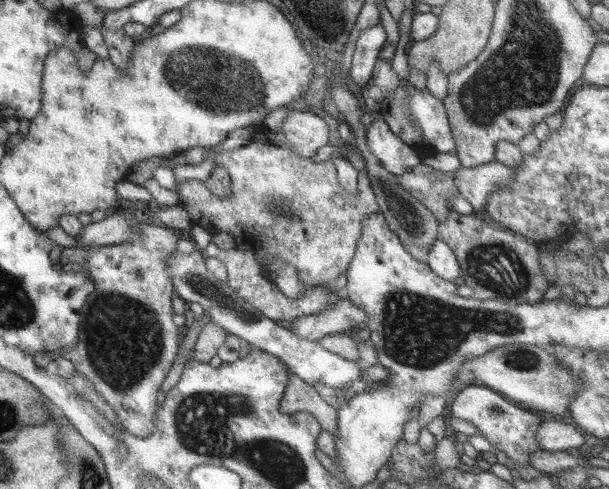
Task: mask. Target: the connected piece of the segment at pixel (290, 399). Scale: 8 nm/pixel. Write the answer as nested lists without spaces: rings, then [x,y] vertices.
[[[290,372],[290,385],[286,387],[285,397],[282,399],[282,411],[293,413],[296,411],[311,412],[327,433],[338,433],[337,409],[326,402],[320,393],[298,375]]]

